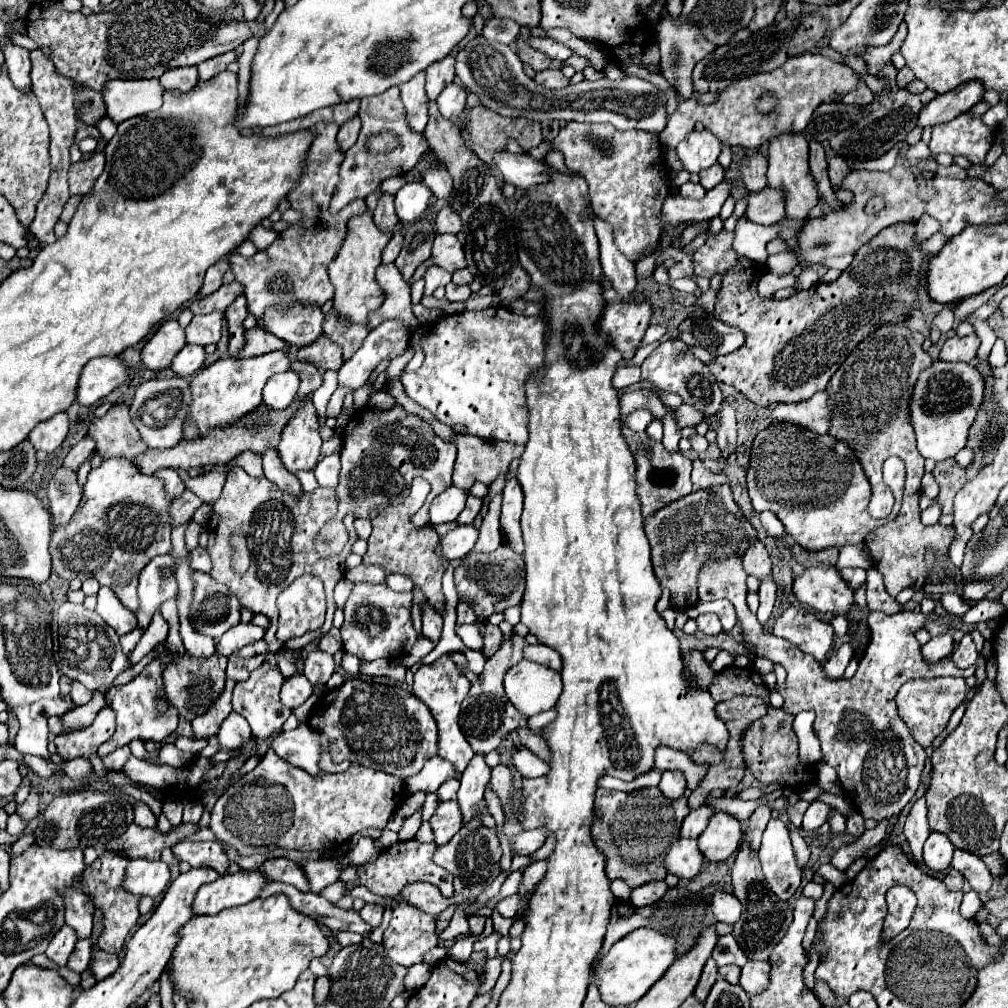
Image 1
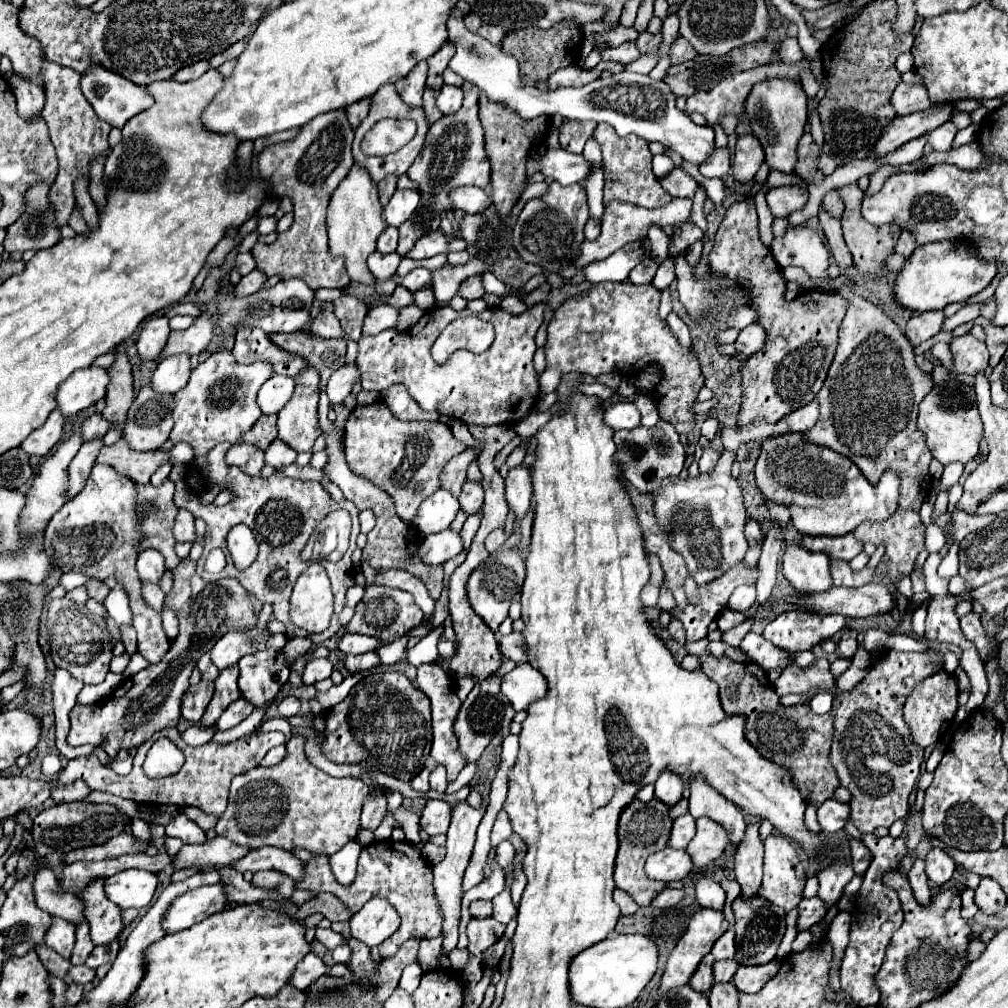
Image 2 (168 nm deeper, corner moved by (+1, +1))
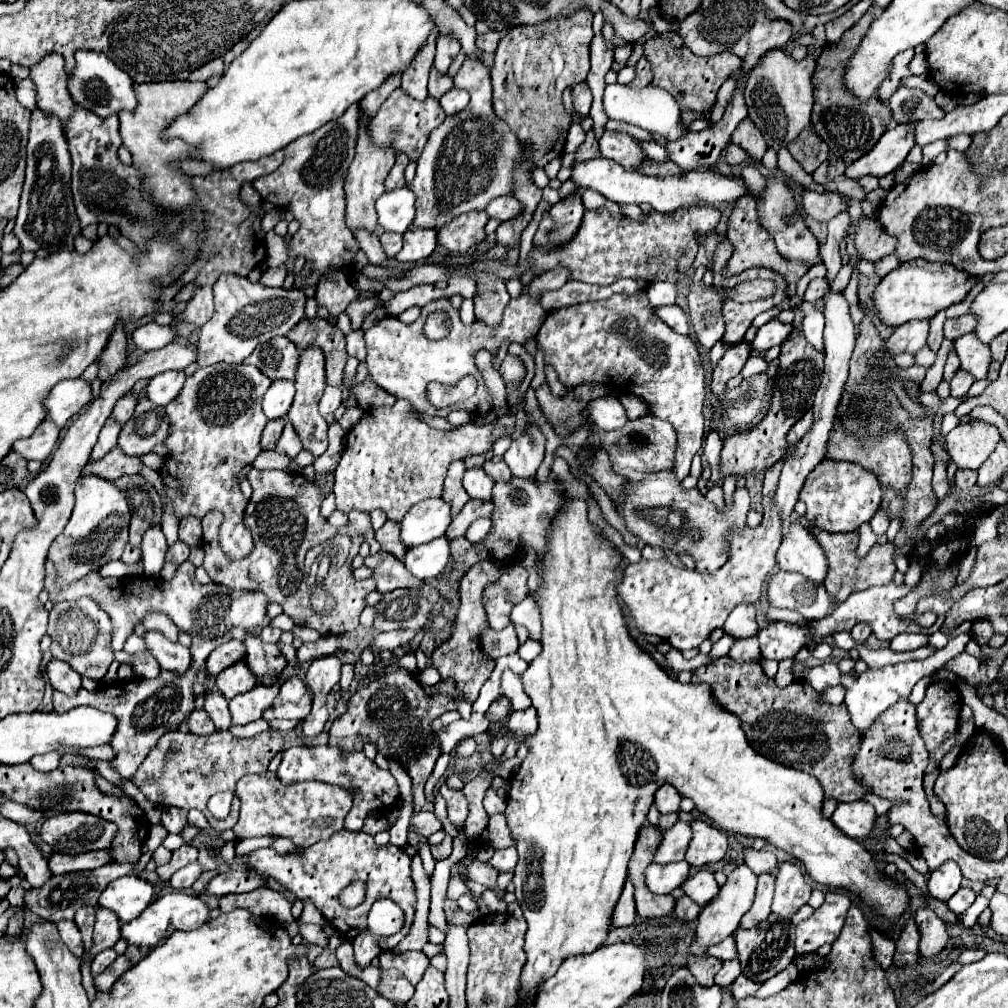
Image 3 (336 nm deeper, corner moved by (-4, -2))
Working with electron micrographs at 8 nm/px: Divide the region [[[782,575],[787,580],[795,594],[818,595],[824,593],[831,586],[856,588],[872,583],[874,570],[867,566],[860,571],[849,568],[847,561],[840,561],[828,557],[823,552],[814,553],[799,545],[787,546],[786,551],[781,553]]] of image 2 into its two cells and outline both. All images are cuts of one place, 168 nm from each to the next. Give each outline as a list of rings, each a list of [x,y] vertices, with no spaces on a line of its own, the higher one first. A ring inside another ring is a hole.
[[[799,545],[781,553],[782,575],[795,594],[818,595],[833,586],[831,560],[823,552],[814,553]]]
[[[835,558],[831,560],[831,575],[833,586],[856,588],[872,583],[874,579],[874,570],[868,569],[867,566],[860,571],[853,571],[849,568],[847,561],[840,561]]]

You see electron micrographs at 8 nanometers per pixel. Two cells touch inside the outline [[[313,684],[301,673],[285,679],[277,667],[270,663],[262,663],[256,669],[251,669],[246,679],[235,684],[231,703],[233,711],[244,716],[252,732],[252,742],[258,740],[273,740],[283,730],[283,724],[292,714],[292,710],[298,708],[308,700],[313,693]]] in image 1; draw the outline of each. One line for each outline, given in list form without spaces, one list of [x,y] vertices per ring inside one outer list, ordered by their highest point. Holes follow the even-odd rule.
[[[262,663],[256,669],[251,669],[246,679],[235,684],[231,703],[233,711],[244,716],[252,732],[252,742],[258,740],[273,740],[283,730],[283,724],[292,714],[291,708],[287,708],[281,702],[280,691],[285,684],[285,677],[277,667],[270,663]]]
[[[296,673],[294,676],[285,679],[285,684],[282,685],[280,691],[281,702],[287,708],[294,710],[308,700],[313,693],[312,690],[313,684],[310,684],[301,673]]]

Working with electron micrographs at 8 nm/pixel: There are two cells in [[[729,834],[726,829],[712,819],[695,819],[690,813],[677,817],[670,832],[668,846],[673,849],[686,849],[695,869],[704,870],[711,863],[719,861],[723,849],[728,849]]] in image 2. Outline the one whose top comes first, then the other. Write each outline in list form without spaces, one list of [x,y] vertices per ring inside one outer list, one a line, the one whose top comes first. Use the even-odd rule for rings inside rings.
[[[690,813],[677,817],[673,822],[668,846],[673,849],[686,849],[696,831],[696,819]]]
[[[700,817],[696,819],[696,835],[687,845],[686,851],[692,859],[695,869],[704,870],[711,863],[719,861],[723,849],[728,849],[730,844],[729,834],[726,829],[712,819]]]

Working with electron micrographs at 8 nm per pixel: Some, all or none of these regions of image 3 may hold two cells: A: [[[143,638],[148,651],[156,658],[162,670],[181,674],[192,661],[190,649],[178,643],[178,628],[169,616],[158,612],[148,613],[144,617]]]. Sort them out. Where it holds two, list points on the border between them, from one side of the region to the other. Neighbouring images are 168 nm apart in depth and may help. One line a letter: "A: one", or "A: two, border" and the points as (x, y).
A: two, border (145, 631), (152, 629), (160, 631), (168, 639), (177, 641)

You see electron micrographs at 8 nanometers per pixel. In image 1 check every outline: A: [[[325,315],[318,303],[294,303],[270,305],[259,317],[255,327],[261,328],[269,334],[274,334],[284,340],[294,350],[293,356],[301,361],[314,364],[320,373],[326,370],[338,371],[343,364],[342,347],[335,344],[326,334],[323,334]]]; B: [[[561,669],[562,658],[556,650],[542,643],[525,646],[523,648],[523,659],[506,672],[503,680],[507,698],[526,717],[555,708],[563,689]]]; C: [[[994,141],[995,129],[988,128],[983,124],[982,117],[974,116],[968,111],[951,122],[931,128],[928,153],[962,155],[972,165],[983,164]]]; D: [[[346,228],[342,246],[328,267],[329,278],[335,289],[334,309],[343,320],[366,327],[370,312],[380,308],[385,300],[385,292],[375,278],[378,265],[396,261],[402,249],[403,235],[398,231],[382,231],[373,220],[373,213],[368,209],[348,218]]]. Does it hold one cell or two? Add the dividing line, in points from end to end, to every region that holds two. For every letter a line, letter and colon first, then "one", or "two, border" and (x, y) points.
A: two, border (322, 334), (310, 343), (294, 350)
B: two, border (523, 659), (530, 659), (551, 667), (560, 673)
C: one
D: two, border (393, 232), (381, 249), (380, 259), (382, 262)

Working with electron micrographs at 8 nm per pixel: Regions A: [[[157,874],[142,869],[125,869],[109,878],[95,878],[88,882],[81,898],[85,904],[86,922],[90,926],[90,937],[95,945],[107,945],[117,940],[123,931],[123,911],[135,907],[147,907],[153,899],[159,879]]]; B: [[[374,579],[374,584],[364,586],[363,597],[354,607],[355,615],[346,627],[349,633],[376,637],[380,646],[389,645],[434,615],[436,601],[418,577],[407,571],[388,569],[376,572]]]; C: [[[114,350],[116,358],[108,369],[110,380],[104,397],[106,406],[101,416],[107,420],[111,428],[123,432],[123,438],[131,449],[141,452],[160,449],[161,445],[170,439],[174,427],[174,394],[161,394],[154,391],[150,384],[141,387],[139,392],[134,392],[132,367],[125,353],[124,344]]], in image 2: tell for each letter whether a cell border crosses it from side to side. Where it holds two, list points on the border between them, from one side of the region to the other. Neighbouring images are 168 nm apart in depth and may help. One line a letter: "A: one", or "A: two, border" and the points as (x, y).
A: two, border (106, 878), (104, 893), (112, 902), (124, 909)
B: two, border (373, 584), (404, 589), (413, 598), (425, 618)
C: two, border (136, 392), (126, 413), (123, 431)

